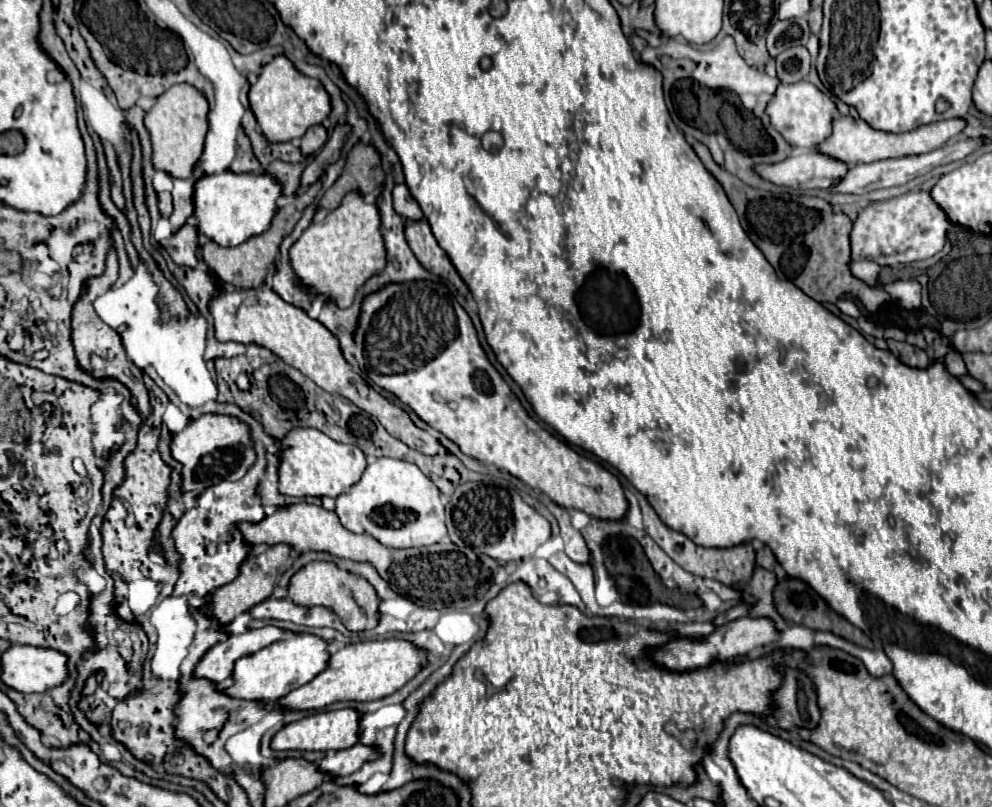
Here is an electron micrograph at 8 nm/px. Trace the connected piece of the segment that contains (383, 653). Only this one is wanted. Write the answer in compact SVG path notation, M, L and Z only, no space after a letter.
M383 639L351 643L333 653L327 661L327 669L321 671L307 685L297 687L275 701L269 701L267 705L281 705L285 711L319 711L335 701L375 701L403 687L413 675L417 675L423 665L425 659L421 651L417 651L417 647L413 647L409 641Z

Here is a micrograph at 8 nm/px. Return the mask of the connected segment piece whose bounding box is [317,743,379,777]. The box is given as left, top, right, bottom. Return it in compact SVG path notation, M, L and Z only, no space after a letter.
M357 743L349 749L341 749L341 751L335 751L333 755L327 755L317 765L317 769L321 773L329 773L331 777L343 777L343 775L355 773L357 769L361 769L361 765L365 761L371 761L377 757L379 757L379 753L373 747L365 747L363 743Z

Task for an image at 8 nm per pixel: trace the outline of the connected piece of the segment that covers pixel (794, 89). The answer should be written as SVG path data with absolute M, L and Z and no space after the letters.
M799 81L793 85L779 83L773 99L765 107L765 113L769 115L771 125L783 135L783 139L787 143L797 145L797 147L805 147L805 149L815 149L821 141L825 141L831 135L831 129L833 129L831 119L837 113L837 107L813 83Z

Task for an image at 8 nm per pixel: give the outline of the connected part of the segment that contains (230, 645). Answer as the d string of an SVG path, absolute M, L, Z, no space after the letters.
M263 627L263 629L249 629L241 635L231 635L225 641L215 643L209 651L199 659L193 669L195 679L209 679L213 683L223 683L229 677L229 667L241 657L267 647L283 637L283 629L277 627Z

